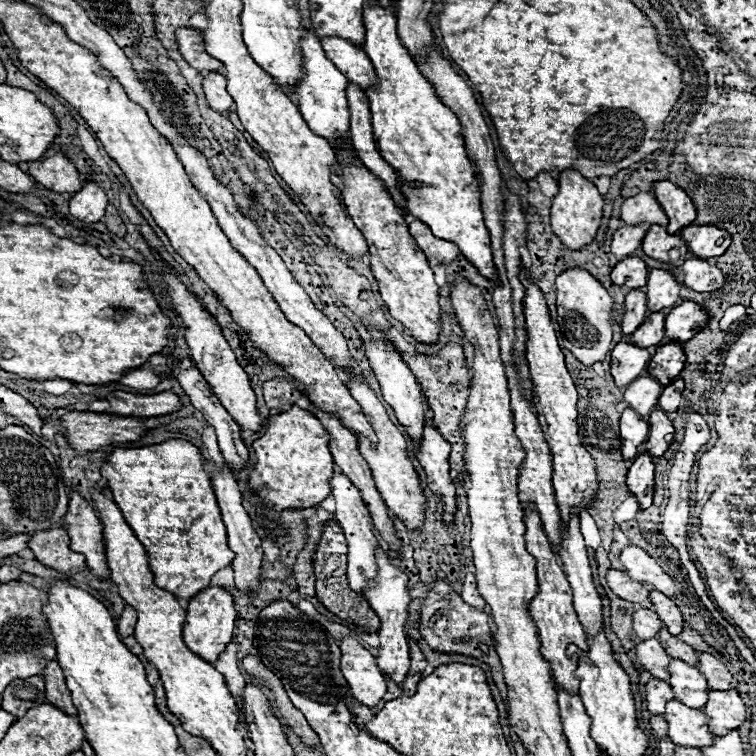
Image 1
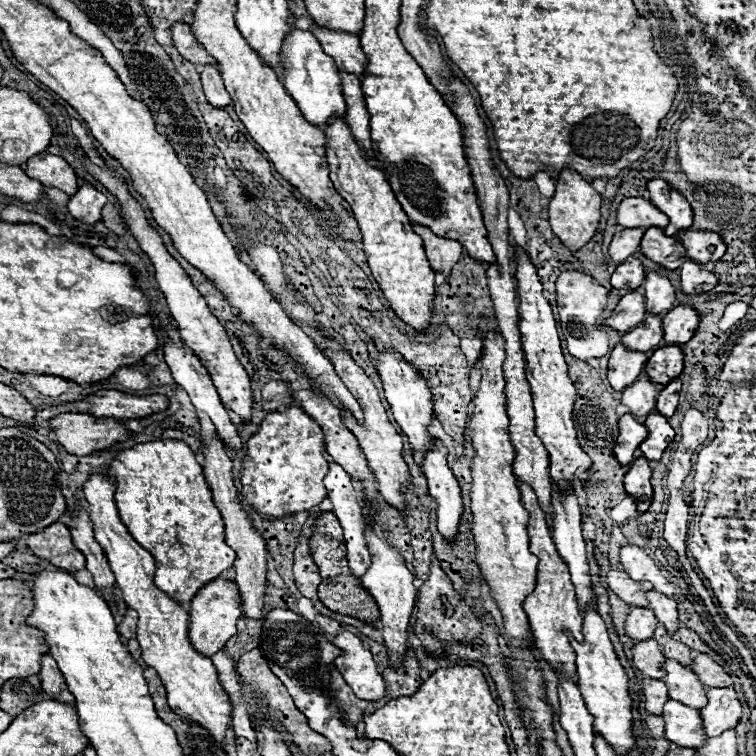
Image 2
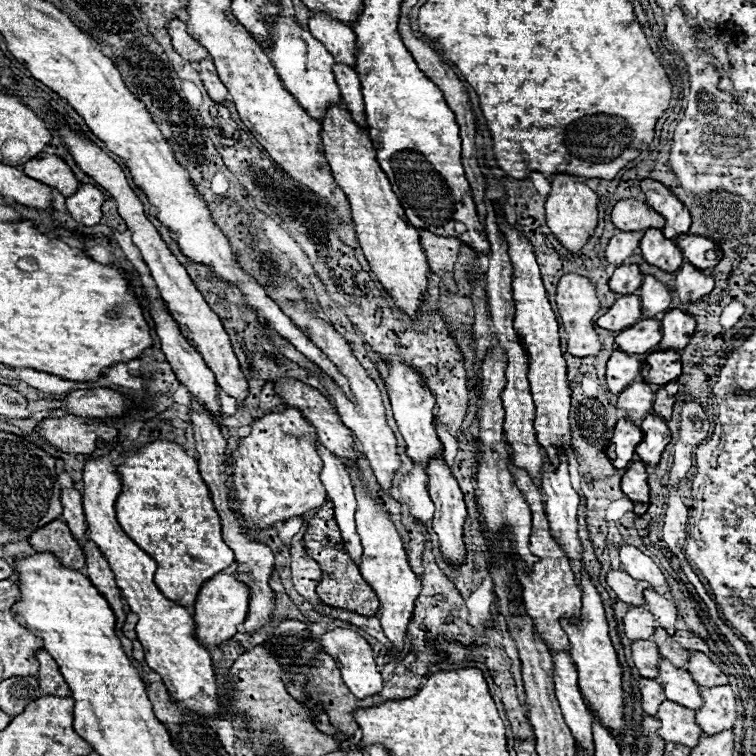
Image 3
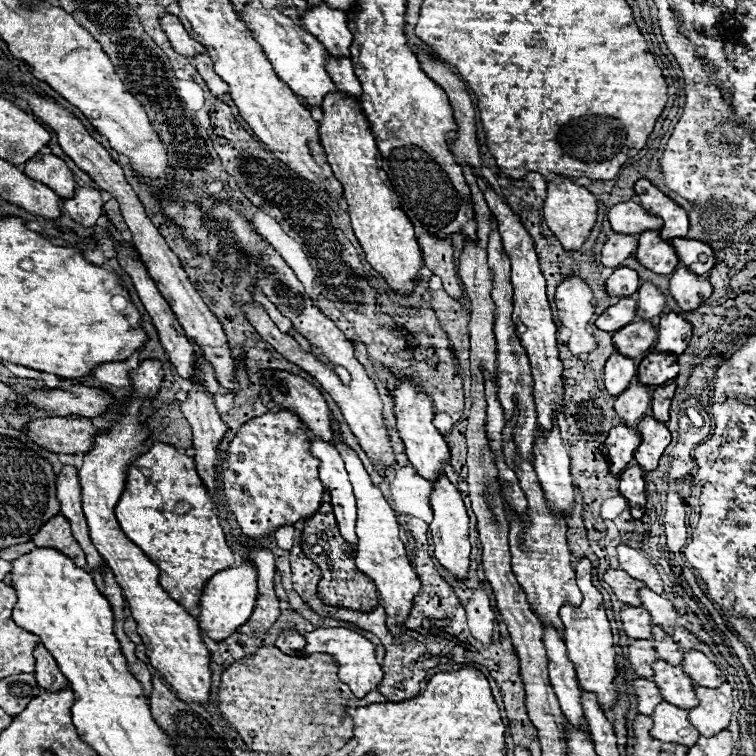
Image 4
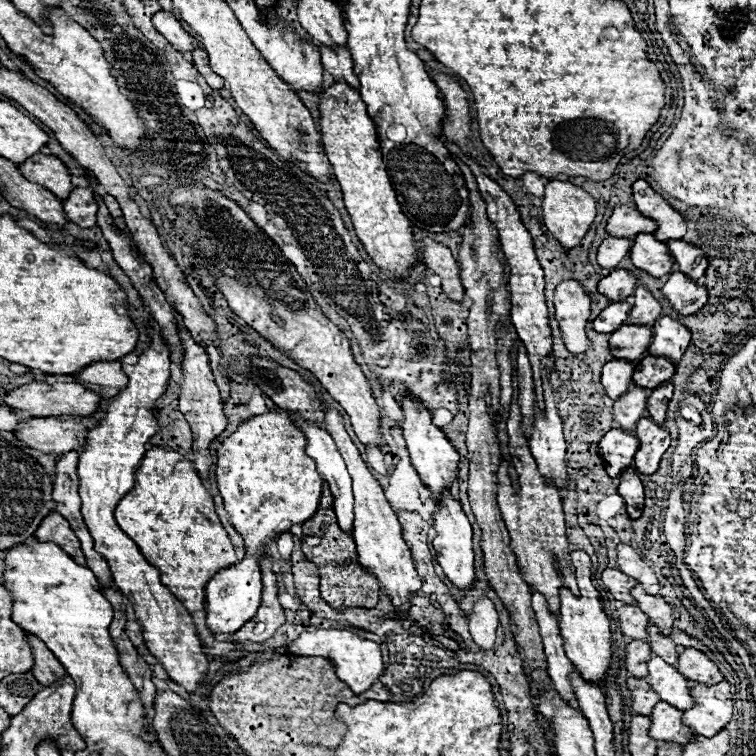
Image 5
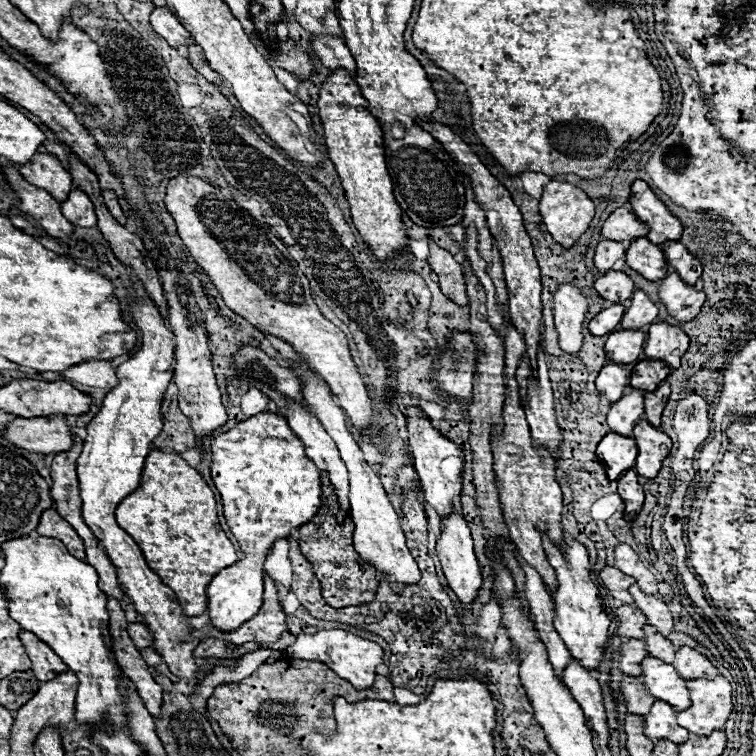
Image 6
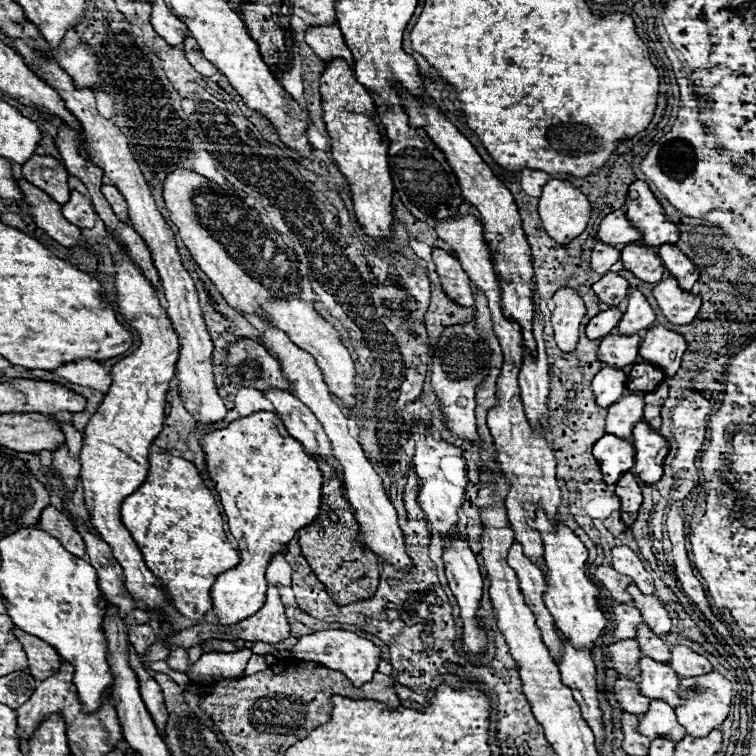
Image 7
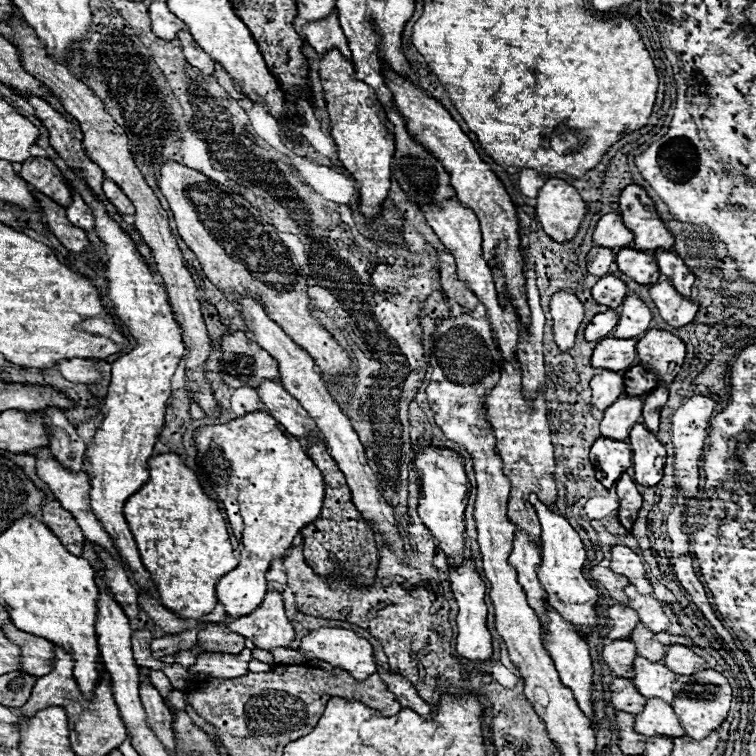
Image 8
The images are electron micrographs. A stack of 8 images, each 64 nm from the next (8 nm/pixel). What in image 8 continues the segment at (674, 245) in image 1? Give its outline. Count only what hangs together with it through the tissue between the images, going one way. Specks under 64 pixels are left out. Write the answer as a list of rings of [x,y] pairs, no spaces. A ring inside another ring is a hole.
[[[630,246],[622,248],[616,254],[616,262],[620,272],[634,278],[638,284],[650,286],[650,284],[656,284],[660,278],[660,268],[656,266],[656,258],[642,250],[632,250]]]

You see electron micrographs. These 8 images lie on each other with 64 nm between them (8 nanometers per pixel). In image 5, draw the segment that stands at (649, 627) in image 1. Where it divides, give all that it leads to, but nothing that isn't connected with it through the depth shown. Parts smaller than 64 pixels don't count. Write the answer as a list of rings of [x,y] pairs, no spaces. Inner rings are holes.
[[[622,606],[618,610],[618,620],[622,634],[630,636],[632,640],[648,640],[648,616],[638,606]]]

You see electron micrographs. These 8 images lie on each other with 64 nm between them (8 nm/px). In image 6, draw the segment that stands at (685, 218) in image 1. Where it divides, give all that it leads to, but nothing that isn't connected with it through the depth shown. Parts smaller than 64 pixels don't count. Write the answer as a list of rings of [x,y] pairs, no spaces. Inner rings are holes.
[[[636,180],[632,184],[630,196],[632,212],[650,226],[648,240],[656,244],[664,244],[668,240],[680,240],[682,222],[664,206],[664,202],[650,190],[644,180]]]

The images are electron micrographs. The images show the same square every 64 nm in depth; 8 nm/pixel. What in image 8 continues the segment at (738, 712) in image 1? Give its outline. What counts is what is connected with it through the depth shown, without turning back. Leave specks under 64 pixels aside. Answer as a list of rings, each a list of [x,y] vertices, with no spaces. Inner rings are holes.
[[[702,670],[692,676],[676,676],[674,694],[676,694],[676,700],[674,700],[672,708],[678,714],[680,724],[686,730],[686,734],[694,740],[702,740],[712,730],[720,728],[720,724],[724,722],[724,718],[730,710],[730,702],[732,702],[732,688],[730,688],[728,680],[716,670]]]

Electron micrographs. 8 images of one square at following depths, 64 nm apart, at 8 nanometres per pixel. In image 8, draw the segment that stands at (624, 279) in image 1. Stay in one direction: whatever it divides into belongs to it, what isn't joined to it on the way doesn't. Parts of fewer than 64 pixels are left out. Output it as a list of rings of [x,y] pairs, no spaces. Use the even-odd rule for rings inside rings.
[[[606,274],[604,278],[600,278],[594,286],[592,286],[592,296],[596,302],[600,302],[602,306],[610,306],[610,308],[618,308],[624,298],[626,298],[626,284],[616,278],[616,276],[610,276]]]

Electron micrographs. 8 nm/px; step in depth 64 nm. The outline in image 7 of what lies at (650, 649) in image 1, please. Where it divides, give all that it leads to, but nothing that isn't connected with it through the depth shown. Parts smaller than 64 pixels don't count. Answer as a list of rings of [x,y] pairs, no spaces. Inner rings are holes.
[[[632,638],[632,640],[620,640],[612,646],[608,646],[608,652],[612,656],[614,668],[618,674],[626,676],[626,678],[636,678],[640,674],[640,666],[636,666],[636,662],[640,662],[642,652],[640,652],[640,644]]]

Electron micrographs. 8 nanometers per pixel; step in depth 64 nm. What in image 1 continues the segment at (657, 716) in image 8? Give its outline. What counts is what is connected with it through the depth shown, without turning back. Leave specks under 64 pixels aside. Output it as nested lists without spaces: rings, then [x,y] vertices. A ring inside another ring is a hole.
[[[678,700],[666,704],[664,718],[668,720],[668,736],[676,746],[706,748],[712,746],[714,734],[708,728],[708,718],[702,710],[688,708]]]

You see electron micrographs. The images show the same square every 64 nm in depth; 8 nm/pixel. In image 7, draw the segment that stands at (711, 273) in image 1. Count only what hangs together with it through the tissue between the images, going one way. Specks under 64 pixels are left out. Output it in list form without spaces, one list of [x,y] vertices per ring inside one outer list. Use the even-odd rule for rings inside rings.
[[[672,276],[658,282],[658,286],[654,288],[654,298],[672,324],[690,324],[702,306],[702,298],[694,296],[692,292],[680,290],[676,278]]]

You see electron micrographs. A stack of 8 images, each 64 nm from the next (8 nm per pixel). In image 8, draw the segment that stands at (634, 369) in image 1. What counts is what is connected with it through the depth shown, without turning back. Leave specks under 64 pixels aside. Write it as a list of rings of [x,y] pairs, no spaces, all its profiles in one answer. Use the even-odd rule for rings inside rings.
[[[604,370],[602,374],[592,378],[590,388],[592,388],[594,410],[606,410],[610,404],[614,404],[622,396],[624,376],[616,374],[614,370]]]

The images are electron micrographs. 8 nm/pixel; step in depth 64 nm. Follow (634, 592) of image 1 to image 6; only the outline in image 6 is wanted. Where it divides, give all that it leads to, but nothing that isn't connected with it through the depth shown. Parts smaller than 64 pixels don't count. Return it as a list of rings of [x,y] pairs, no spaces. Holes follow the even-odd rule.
[[[606,566],[602,572],[600,572],[600,580],[602,584],[610,590],[610,594],[616,598],[616,600],[622,600],[624,604],[632,604],[634,598],[630,596],[628,592],[628,586],[632,586],[636,580],[622,574],[620,570],[612,568],[612,566]]]

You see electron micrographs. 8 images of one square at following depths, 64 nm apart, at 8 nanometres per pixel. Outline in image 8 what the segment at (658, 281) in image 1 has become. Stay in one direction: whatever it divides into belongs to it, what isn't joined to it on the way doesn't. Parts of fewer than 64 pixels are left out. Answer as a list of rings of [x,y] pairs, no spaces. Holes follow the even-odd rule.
[[[638,294],[626,296],[622,302],[620,322],[614,330],[614,338],[636,338],[648,330],[648,324],[652,322],[650,308],[642,302]]]

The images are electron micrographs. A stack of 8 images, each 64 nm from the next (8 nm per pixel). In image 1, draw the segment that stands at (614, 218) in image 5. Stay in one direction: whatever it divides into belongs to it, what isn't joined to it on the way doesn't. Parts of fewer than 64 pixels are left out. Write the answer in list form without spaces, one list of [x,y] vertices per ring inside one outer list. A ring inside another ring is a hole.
[[[640,192],[632,198],[628,198],[622,208],[620,208],[620,218],[628,224],[660,224],[660,226],[668,226],[668,216],[662,210],[662,206],[658,204],[654,192]]]

